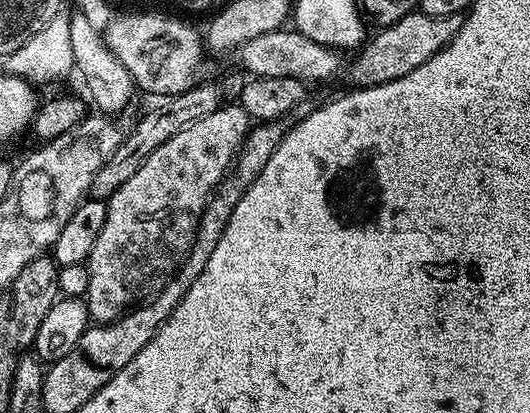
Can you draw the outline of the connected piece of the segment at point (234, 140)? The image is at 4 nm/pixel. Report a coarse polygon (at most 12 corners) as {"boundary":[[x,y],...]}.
{"boundary":[[227,103],[108,197],[84,301],[109,324],[186,259],[252,118]]}

